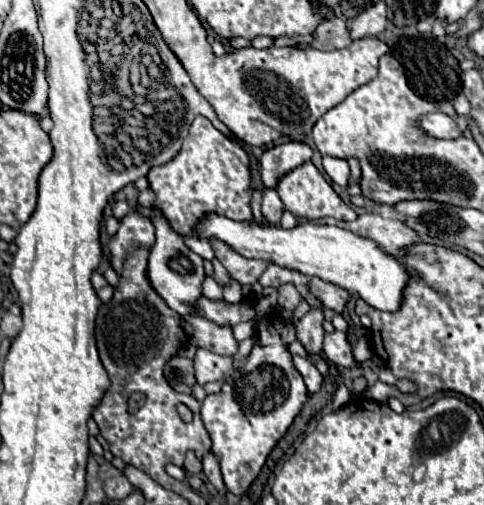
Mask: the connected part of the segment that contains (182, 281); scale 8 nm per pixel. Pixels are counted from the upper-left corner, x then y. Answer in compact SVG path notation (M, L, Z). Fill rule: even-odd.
M152 208L152 224L156 226L156 244L150 248L150 258L148 258L148 278L154 290L166 300L166 304L176 310L178 314L196 314L196 302L202 296L202 284L206 278L204 272L204 260L196 256L186 244L180 234L176 234L168 220L162 216L160 210Z

